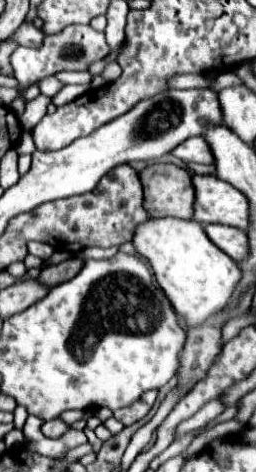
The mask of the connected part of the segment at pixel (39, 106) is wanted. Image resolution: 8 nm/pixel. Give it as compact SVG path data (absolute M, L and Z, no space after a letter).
M43 93L31 101L27 101L27 109L23 113L23 129L31 131L47 113L47 105L51 103L51 97L45 97Z

